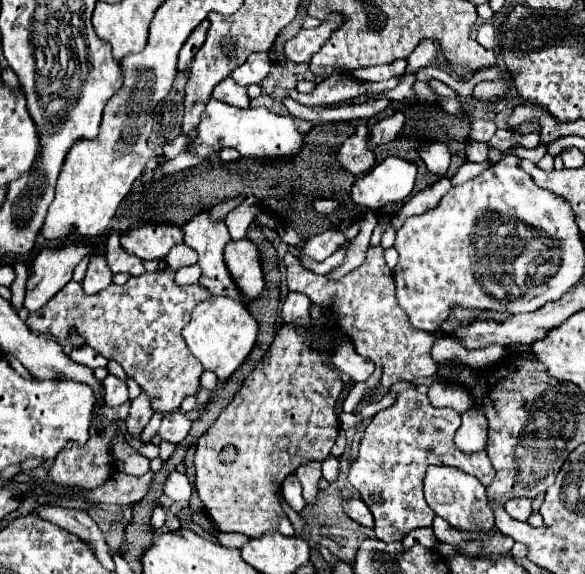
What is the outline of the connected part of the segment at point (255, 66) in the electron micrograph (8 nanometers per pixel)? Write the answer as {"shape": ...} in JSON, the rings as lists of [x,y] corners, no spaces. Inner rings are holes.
{"shape":[[[254,53],[250,55],[250,59],[240,65],[238,69],[232,71],[232,79],[238,83],[238,85],[250,85],[250,83],[260,83],[266,75],[268,75],[268,69],[270,69],[272,61],[268,57],[268,53]]]}

